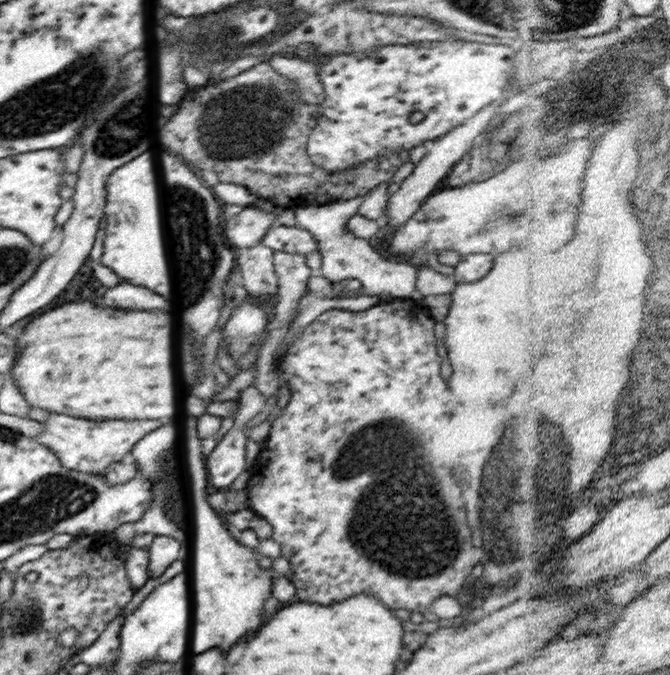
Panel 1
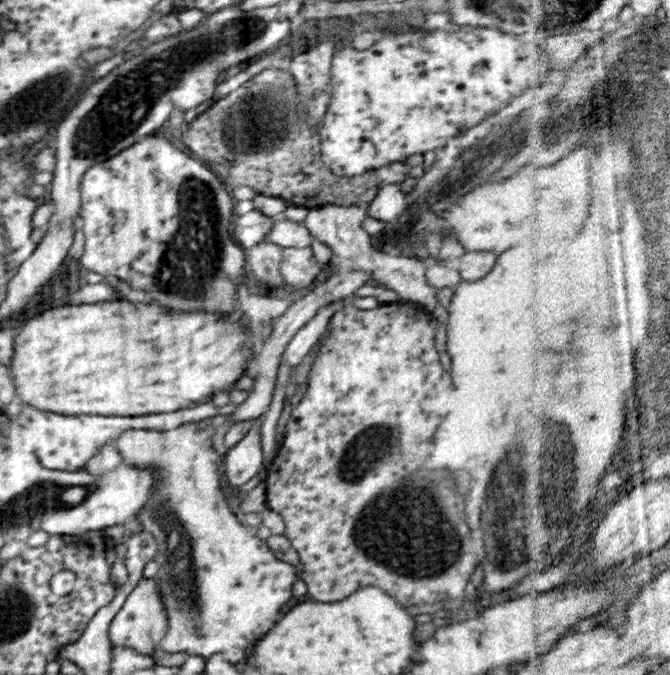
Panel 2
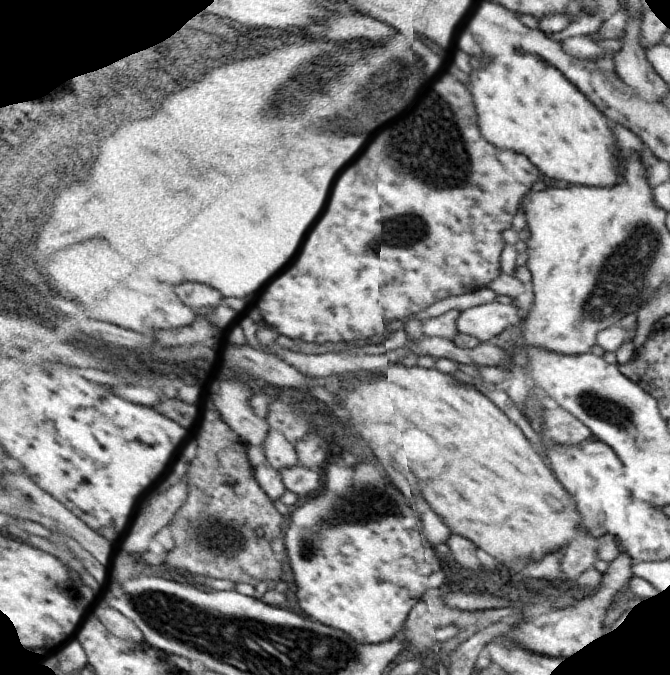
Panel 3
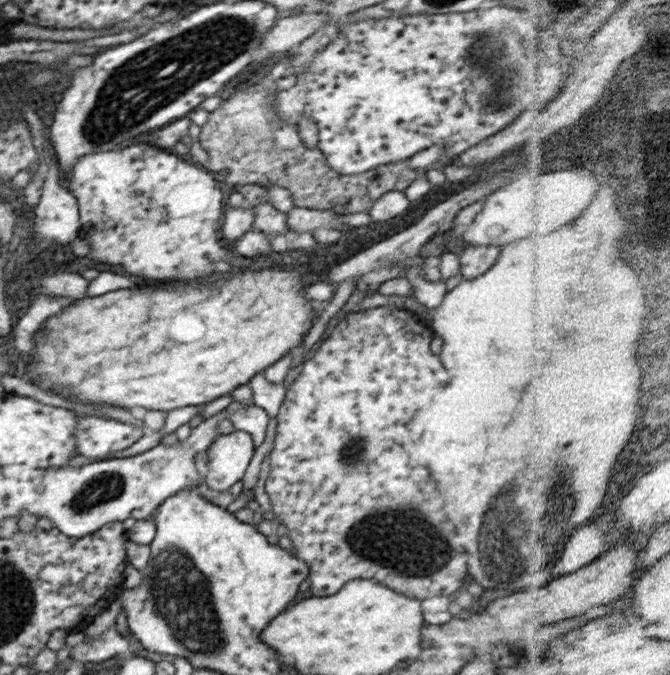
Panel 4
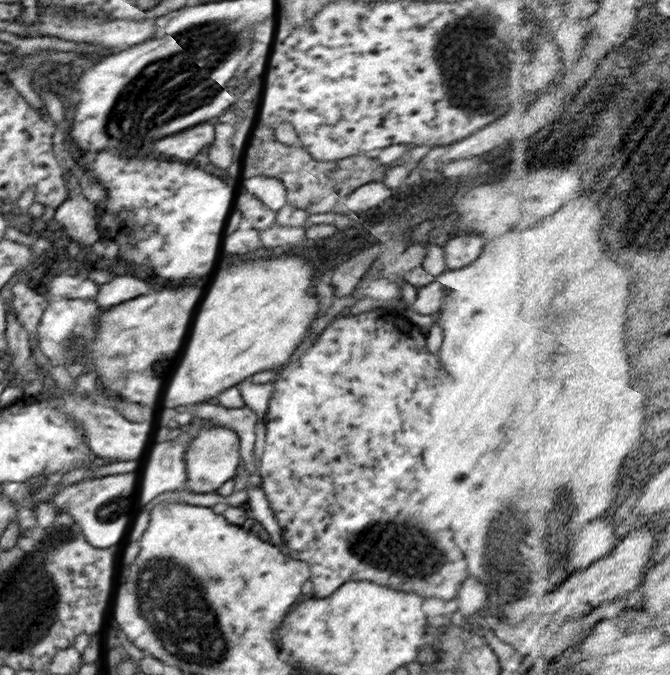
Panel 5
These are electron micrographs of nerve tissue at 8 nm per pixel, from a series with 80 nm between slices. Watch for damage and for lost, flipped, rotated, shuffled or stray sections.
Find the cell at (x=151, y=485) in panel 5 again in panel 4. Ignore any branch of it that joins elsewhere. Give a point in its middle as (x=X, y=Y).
(x=78, y=501)

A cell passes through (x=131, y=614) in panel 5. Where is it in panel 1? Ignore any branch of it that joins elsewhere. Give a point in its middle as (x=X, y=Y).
(x=209, y=589)

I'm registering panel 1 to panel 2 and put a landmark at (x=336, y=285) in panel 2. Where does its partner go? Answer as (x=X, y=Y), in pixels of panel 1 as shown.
(x=327, y=285)

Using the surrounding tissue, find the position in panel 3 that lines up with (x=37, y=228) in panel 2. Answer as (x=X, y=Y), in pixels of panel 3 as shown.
(x=445, y=624)

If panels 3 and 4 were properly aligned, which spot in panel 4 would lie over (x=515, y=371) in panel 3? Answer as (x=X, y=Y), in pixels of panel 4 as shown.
(x=179, y=448)

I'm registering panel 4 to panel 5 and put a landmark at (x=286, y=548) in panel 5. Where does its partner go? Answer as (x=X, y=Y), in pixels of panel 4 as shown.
(x=289, y=544)

